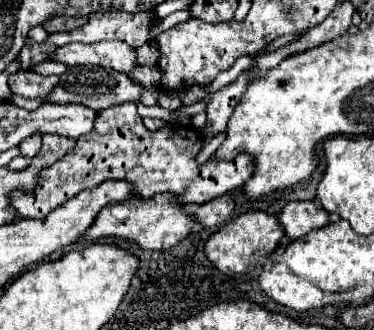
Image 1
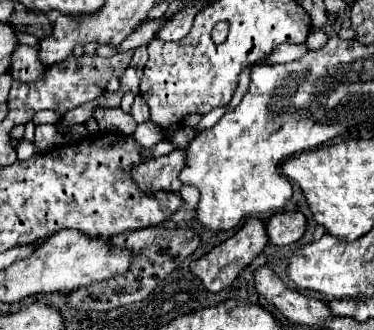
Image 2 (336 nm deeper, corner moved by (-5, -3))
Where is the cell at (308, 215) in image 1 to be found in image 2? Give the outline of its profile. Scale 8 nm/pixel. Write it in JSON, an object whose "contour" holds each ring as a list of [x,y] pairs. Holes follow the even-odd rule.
{"contour":[[[276,213],[270,217],[266,229],[272,245],[290,245],[304,235],[306,217],[302,213]]]}

